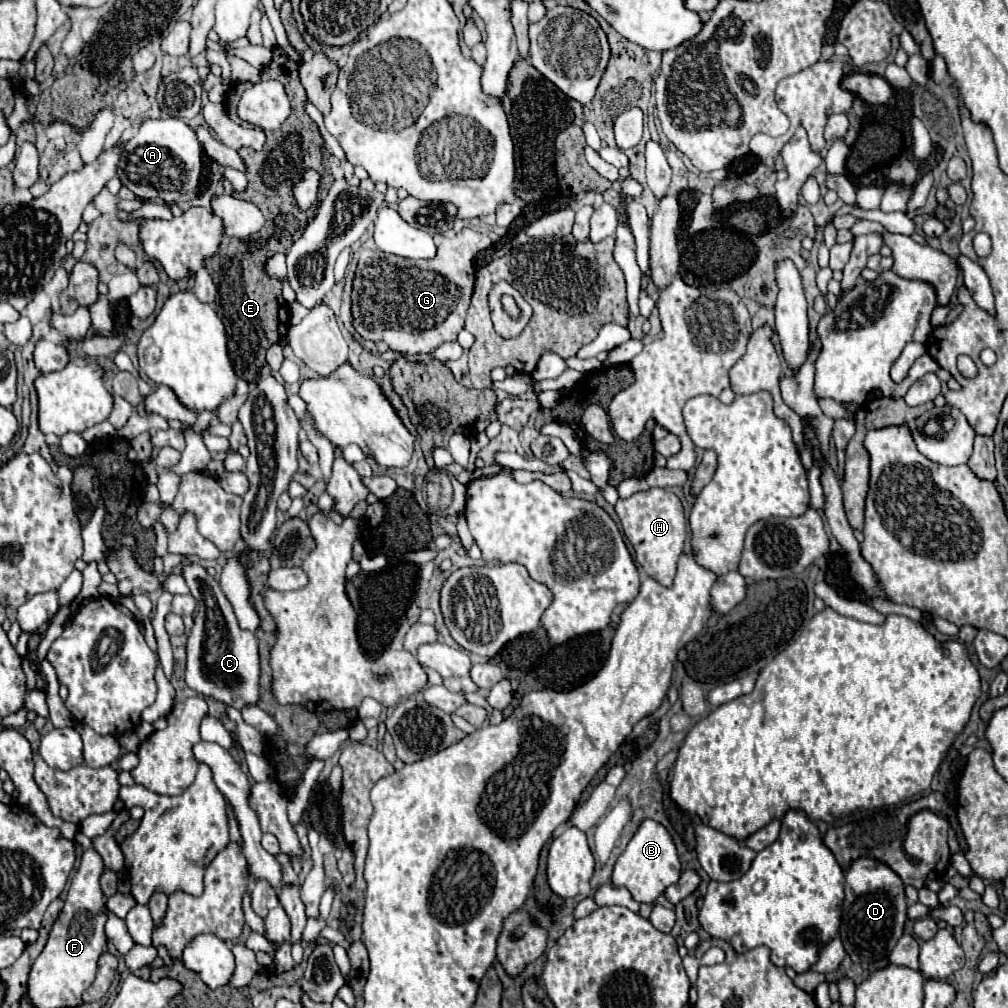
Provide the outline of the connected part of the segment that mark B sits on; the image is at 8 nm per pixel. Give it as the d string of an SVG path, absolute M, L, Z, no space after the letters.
M644 819L634 837L630 839L630 843L626 845L626 849L616 859L612 885L626 887L638 903L654 903L656 897L660 897L668 885L674 885L678 881L678 877L680 859L670 831L654 819Z

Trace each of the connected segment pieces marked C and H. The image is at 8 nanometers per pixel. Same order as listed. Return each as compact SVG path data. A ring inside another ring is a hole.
M190 563L182 571L190 593L198 601L194 627L188 635L186 685L206 697L220 701L226 707L242 711L246 705L260 701L260 655L258 639L252 631L238 627L234 609L214 577L208 577L200 563Z
M650 489L648 493L636 493L630 499L620 499L616 503L616 513L624 535L634 547L634 555L642 571L660 585L670 587L676 575L678 557L686 543L686 517L680 499L666 489Z

